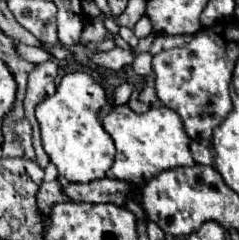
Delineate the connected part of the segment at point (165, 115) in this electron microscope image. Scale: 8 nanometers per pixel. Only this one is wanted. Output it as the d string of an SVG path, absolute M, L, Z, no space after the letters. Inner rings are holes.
M122 104L122 106L112 108L112 112L102 118L102 126L116 144L116 158L114 158L112 168L106 172L106 178L122 180L122 182L128 182L134 186L132 198L128 198L126 204L122 204L122 208L130 210L136 216L136 222L146 222L142 204L134 198L134 196L138 196L138 188L164 170L196 164L190 154L190 148L188 148L190 138L184 132L182 120L174 110L164 108L164 106L150 108L144 114L136 114L130 110L128 104Z

